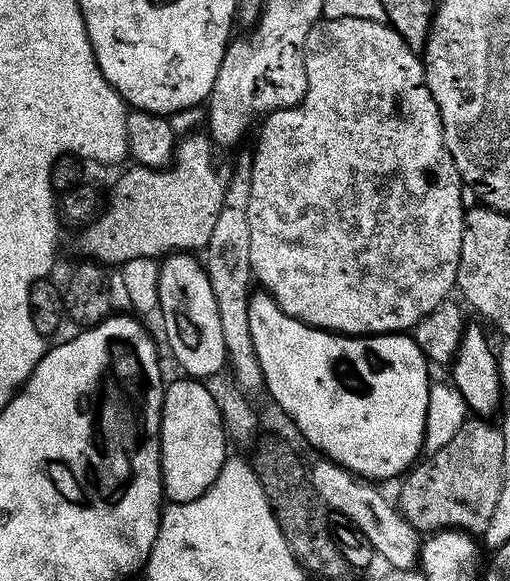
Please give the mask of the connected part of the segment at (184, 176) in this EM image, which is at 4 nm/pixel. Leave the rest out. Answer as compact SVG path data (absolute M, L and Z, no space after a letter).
M200 132L189 138L181 137L171 163L162 170L129 165L129 170L113 184L112 195L109 198L107 195L100 213L83 227L80 250L84 256L120 268L138 257L160 260L173 252L203 251L210 232L214 232L218 212L222 212L226 193L226 178L215 166L212 150L212 139Z

